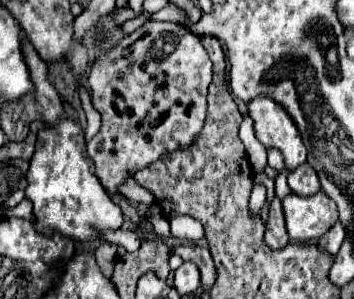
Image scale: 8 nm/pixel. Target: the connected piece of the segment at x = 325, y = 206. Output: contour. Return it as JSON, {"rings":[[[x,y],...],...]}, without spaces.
{"rings":[[[322,189],[312,197],[290,193],[282,199],[282,207],[288,235],[298,243],[308,243],[322,237],[338,219],[336,203],[324,195]]]}

